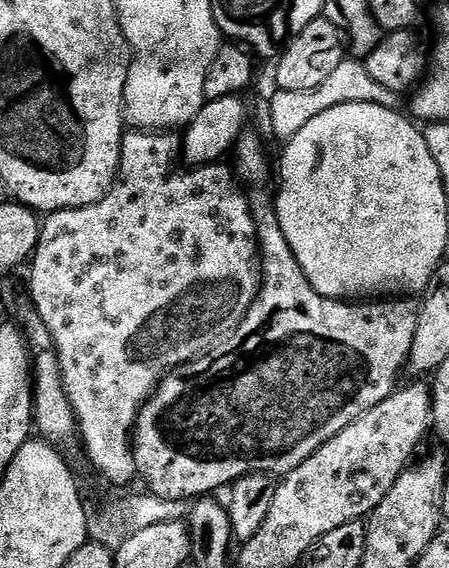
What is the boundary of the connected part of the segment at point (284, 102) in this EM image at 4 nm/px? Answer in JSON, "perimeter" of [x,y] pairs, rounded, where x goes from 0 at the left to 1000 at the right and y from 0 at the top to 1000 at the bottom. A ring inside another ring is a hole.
{"perimeter":[[[773,104],[713,146],[713,153],[695,153],[695,160],[633,160],[624,155],[608,158],[601,171],[601,220],[628,252],[648,248],[704,202],[731,195],[737,188],[757,188],[757,181],[837,181],[846,187],[880,190],[886,167],[860,153],[851,153],[829,132],[820,132],[813,113],[804,106]]]}

